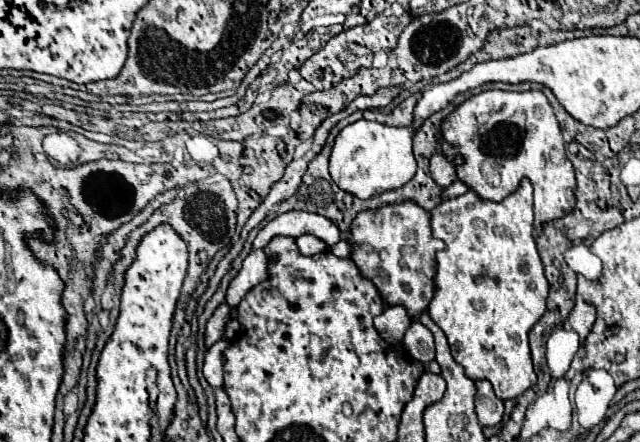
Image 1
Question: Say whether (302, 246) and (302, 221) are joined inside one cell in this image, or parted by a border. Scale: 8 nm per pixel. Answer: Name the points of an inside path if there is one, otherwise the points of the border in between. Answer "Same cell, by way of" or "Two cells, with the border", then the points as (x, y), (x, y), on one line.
Two cells, with the border (295, 239), (305, 234), (312, 234), (314, 237), (318, 238), (318, 241), (325, 242), (325, 244), (328, 246), (328, 249)

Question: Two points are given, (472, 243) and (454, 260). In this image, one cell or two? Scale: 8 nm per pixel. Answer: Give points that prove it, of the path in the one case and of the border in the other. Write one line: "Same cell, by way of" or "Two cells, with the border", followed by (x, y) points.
Same cell, by way of (458, 249)

